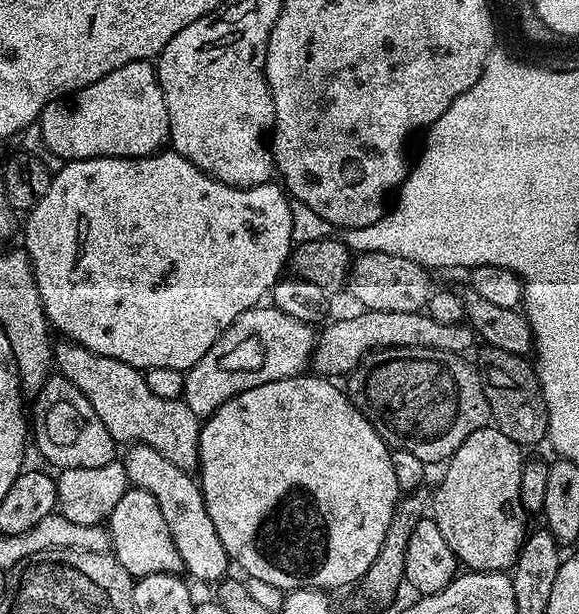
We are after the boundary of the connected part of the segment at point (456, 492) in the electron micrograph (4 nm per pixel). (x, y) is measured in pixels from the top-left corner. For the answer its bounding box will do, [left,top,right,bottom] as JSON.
[432,427,528,573]

